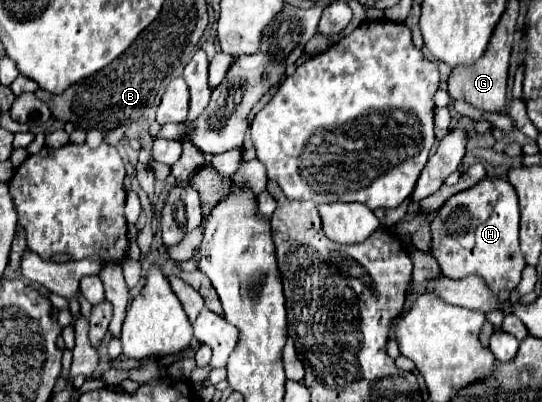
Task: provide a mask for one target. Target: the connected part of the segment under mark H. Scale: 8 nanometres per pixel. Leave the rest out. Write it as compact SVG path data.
M484 177L470 189L452 195L436 211L430 223L430 253L448 279L480 275L494 293L500 289L514 289L520 283L522 269L526 267L518 243L518 227L520 209L514 187L506 179Z

